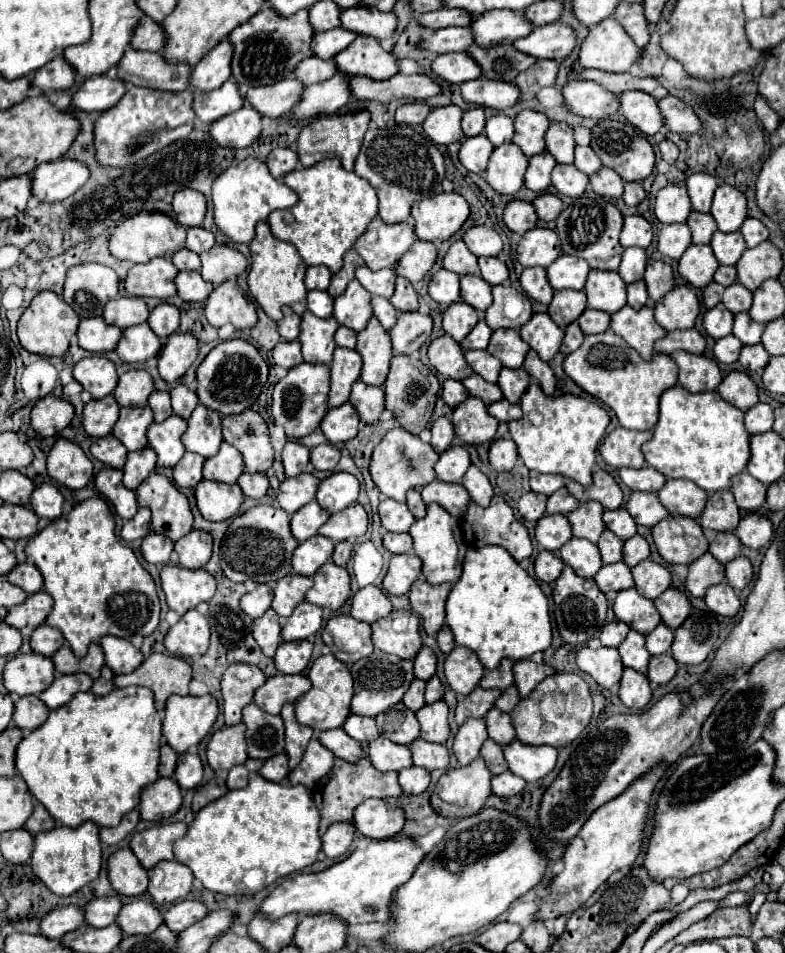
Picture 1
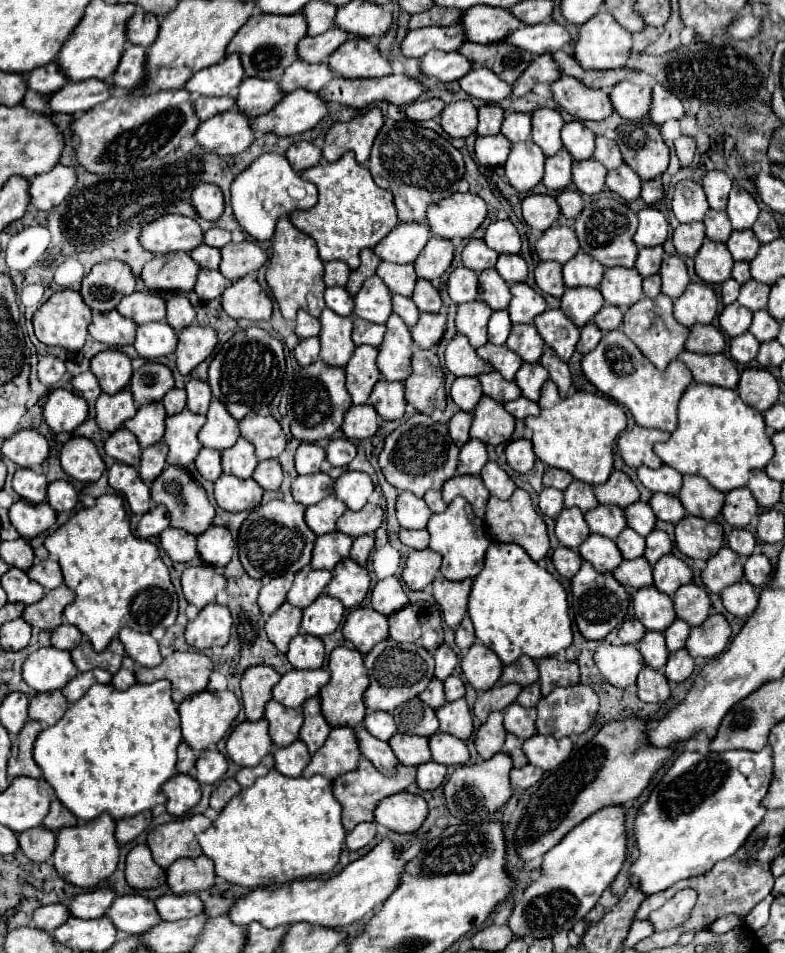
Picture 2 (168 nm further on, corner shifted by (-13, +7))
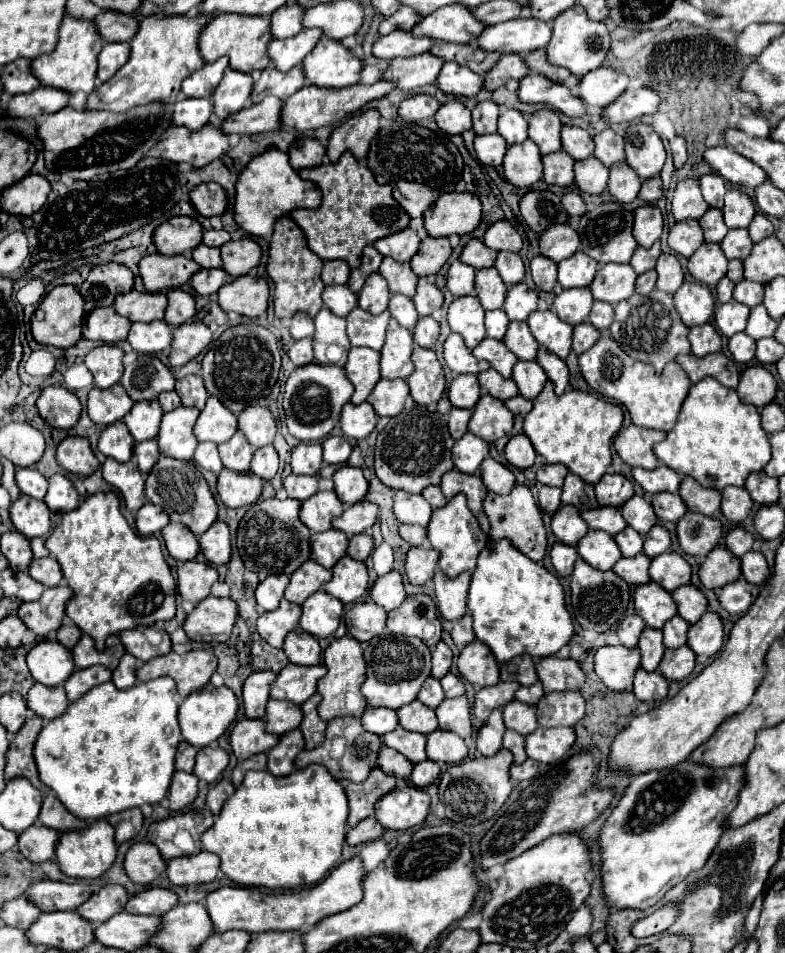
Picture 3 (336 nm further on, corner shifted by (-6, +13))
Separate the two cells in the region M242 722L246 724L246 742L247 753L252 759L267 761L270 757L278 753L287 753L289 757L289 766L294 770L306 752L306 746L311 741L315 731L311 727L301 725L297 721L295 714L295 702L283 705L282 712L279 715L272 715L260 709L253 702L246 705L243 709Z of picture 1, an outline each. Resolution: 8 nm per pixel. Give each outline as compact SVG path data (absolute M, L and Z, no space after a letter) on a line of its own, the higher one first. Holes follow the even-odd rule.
M253 702L243 709L247 753L252 759L267 761L285 752L285 725L282 716L272 715Z
M295 702L283 705L282 716L285 725L285 753L289 757L289 766L294 770L306 752L315 731L311 727L301 725L295 714Z

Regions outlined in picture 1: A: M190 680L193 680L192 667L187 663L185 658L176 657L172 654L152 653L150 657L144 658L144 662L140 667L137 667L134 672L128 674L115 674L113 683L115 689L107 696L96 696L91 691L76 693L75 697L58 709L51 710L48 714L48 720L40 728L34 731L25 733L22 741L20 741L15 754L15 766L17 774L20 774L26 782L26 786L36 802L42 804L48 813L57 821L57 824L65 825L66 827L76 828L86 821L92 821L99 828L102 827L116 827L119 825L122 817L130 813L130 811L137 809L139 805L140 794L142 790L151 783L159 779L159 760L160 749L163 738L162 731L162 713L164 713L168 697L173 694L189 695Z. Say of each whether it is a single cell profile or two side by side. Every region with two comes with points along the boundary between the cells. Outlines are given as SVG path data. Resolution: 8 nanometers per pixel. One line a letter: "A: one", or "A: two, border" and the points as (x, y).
A: two, border (115, 688), (130, 685), (146, 686), (153, 693), (154, 705), (161, 713)

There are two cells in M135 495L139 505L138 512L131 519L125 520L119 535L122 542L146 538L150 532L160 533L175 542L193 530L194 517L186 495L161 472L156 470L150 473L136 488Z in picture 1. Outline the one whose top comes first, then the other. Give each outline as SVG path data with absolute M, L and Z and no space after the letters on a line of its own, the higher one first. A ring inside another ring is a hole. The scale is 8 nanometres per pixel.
M156 470L150 473L136 488L135 495L139 508L150 509L153 532L160 533L175 542L193 530L194 517L186 495L178 490L177 485L170 483L161 472Z
M138 508L136 515L125 520L123 526L119 535L122 542L146 538L150 532L153 532L150 509Z

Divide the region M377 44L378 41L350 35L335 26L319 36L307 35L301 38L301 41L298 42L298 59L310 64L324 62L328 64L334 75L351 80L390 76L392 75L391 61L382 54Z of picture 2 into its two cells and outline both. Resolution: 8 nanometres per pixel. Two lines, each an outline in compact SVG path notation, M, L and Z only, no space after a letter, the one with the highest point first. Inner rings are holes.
M338 27L326 30L324 34L319 36L305 36L298 42L298 59L301 61L315 64L319 62L328 63L330 54L342 46L350 34Z
M350 35L349 39L330 54L328 66L338 77L382 78L392 75L391 61L378 48L378 41Z

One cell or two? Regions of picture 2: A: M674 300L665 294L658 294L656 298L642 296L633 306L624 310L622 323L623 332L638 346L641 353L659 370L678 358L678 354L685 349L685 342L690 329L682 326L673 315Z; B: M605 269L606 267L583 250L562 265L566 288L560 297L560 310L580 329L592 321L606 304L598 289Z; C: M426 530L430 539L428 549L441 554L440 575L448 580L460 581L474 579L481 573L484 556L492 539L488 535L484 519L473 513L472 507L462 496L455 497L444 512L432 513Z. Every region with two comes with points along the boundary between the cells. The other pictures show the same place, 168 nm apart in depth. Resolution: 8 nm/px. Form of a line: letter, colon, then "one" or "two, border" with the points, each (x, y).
A: one
B: two, border (566, 287), (585, 285), (597, 288)
C: one

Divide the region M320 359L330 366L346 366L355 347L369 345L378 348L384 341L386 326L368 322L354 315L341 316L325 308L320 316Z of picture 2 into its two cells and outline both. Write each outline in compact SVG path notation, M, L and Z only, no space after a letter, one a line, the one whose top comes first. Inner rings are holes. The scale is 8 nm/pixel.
M326 307L318 319L321 325L318 334L320 359L330 366L346 366L356 347L352 340L352 315L341 316Z
M352 315L352 319L354 323L352 330L354 345L369 345L378 348L381 341L384 341L386 326L375 322L368 322L354 315Z

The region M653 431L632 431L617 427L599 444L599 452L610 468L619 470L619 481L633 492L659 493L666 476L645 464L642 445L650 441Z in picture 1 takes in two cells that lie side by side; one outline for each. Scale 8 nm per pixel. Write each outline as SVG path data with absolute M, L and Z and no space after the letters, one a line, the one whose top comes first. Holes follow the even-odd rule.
M617 427L610 434L605 434L599 444L599 452L610 468L641 469L645 465L642 445L652 437L653 431L632 431Z
M645 464L641 469L624 467L619 469L619 481L625 483L633 492L659 493L664 488L666 476Z

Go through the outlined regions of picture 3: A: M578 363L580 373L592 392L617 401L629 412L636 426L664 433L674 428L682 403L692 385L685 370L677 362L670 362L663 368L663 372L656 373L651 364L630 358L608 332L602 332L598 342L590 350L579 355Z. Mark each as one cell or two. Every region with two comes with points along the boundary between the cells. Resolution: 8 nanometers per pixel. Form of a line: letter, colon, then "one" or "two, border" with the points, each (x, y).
A: one

